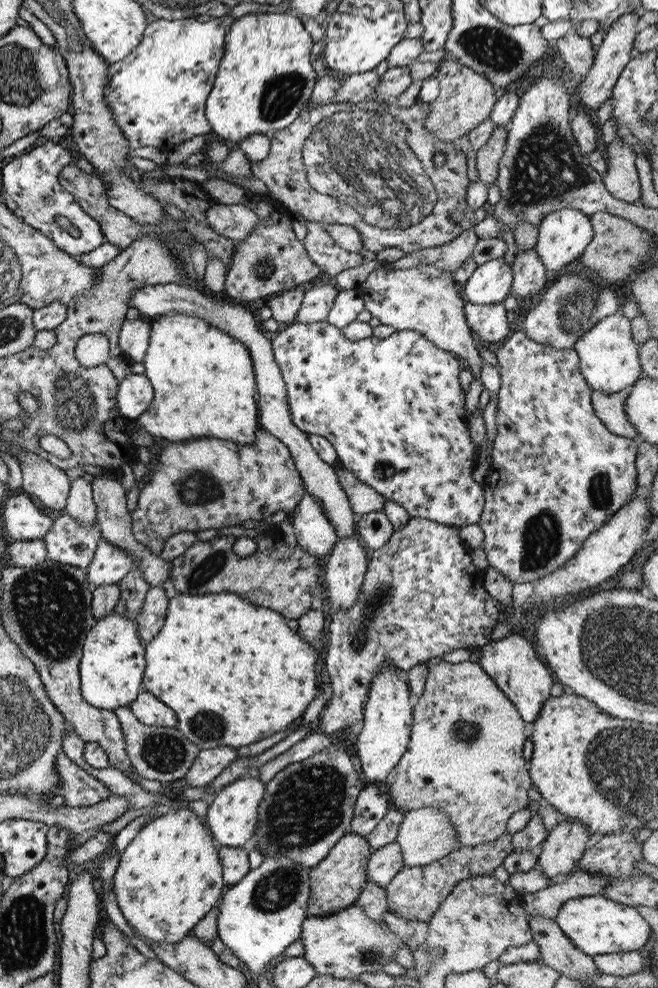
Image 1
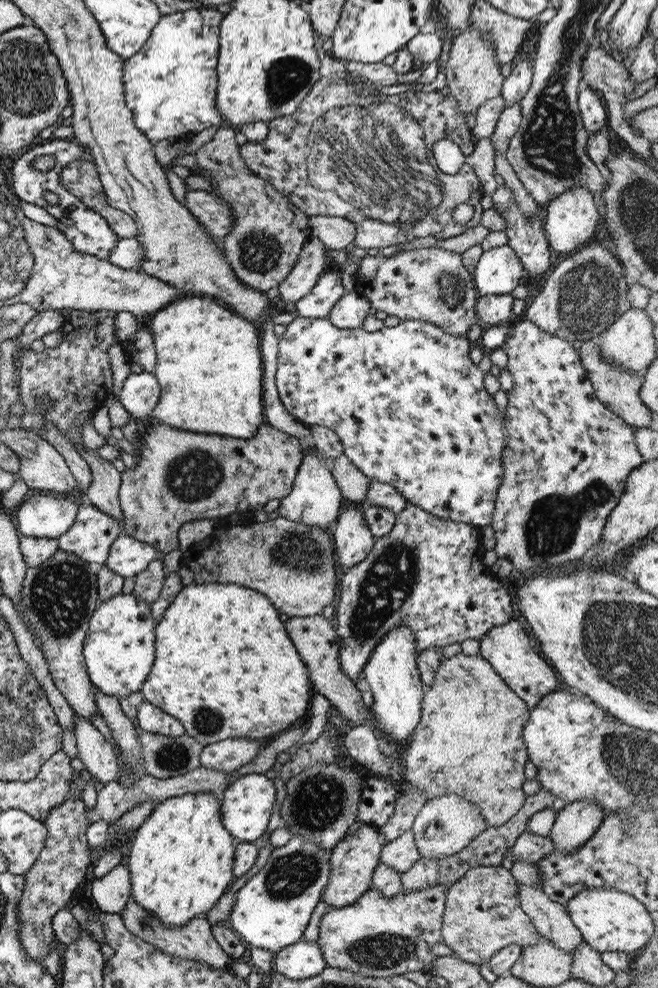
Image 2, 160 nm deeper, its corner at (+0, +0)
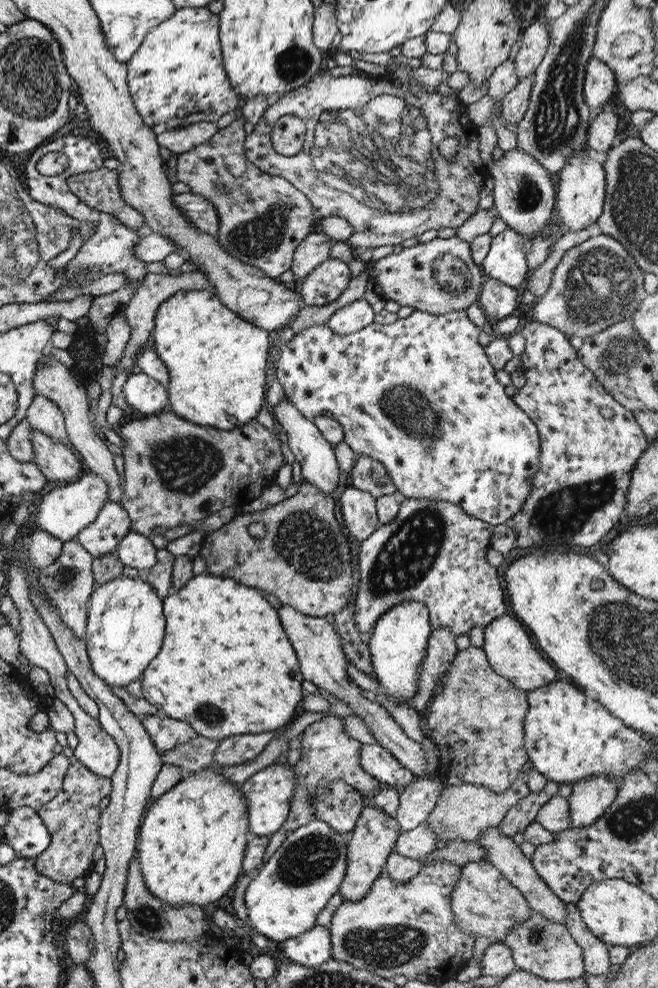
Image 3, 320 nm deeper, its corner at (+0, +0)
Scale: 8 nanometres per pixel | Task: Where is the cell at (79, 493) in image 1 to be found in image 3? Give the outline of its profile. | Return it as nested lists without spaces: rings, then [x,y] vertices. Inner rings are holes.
[[[35,395],[27,407],[25,418],[33,431],[42,432],[71,447],[64,429],[63,413],[51,400]]]

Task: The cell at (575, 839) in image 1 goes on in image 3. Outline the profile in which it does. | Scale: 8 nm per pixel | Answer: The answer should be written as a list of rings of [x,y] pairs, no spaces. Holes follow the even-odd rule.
[[[589,775],[572,784],[568,800],[569,828],[585,828],[595,823],[616,795],[613,777]]]

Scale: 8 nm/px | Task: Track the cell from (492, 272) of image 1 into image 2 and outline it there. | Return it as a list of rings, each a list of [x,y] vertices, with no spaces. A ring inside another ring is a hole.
[[[508,243],[481,253],[471,272],[477,297],[507,294],[521,280],[524,268]]]

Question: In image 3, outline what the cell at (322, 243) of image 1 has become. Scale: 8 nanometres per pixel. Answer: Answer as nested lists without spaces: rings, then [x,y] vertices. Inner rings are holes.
[[[457,235],[451,238],[434,237],[411,247],[403,247],[399,253],[390,253],[375,262],[367,264],[369,278],[375,275],[375,280],[381,286],[381,296],[385,300],[394,300],[400,306],[412,306],[415,311],[442,315],[449,311],[465,311],[467,306],[477,298],[477,292],[483,284],[485,276],[481,273],[480,265],[476,265],[470,255],[470,243],[461,240]]]

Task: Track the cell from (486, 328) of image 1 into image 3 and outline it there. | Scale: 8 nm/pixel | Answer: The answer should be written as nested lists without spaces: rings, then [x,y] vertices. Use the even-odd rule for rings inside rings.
[[[487,277],[480,286],[477,305],[487,321],[508,317],[519,303],[520,288],[510,287],[500,280]]]

